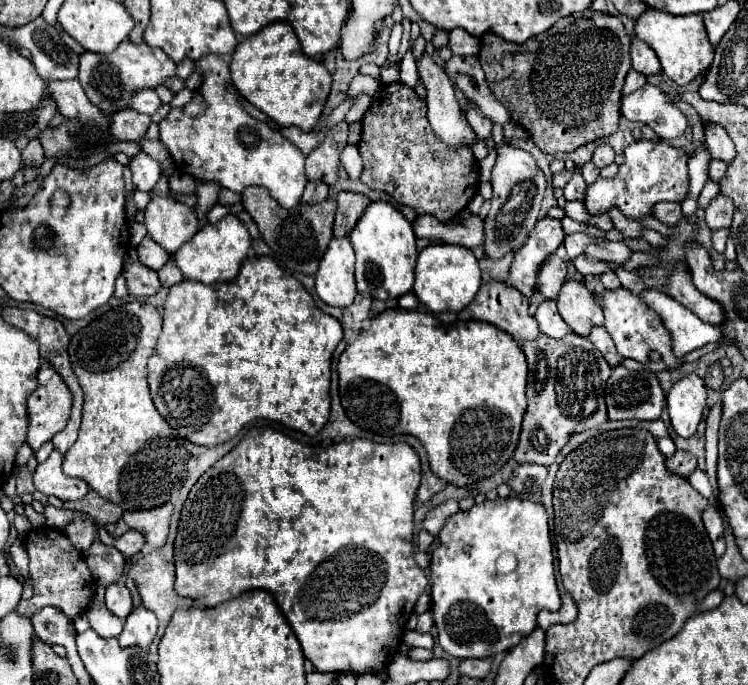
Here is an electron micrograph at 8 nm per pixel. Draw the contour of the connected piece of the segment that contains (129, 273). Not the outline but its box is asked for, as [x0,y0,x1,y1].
[124,250,162,296]

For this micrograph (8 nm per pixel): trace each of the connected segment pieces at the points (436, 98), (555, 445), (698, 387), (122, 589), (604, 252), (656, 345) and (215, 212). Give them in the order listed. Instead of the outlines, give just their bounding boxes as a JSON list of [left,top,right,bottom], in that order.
[[418,52,476,146],[514,334,610,466],[666,374,706,438],[106,582,132,620],[586,242,632,264],[594,288,684,370],[206,204,230,224]]

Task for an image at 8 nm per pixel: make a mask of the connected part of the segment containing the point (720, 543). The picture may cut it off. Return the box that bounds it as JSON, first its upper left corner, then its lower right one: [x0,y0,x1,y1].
[702,504,724,558]

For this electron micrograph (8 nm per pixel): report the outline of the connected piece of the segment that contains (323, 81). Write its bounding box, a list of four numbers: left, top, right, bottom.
[230,22,332,132]

